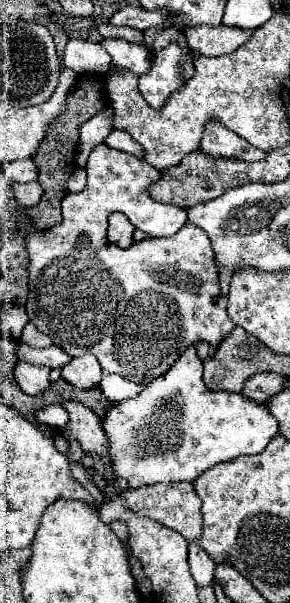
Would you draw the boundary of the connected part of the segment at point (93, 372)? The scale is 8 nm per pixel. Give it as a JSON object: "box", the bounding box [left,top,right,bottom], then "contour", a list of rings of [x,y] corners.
{"box":[62,354,102,388],"contour":[[[84,354],[78,358],[72,358],[62,368],[62,378],[78,388],[96,388],[102,378],[102,368],[92,354]]]}

